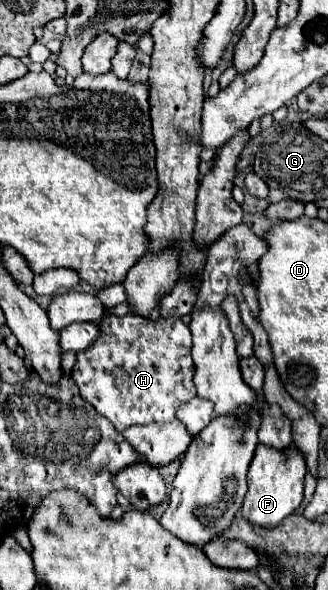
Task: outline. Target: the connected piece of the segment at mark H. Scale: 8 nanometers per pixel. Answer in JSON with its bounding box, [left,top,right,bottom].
[70,314,196,432]

